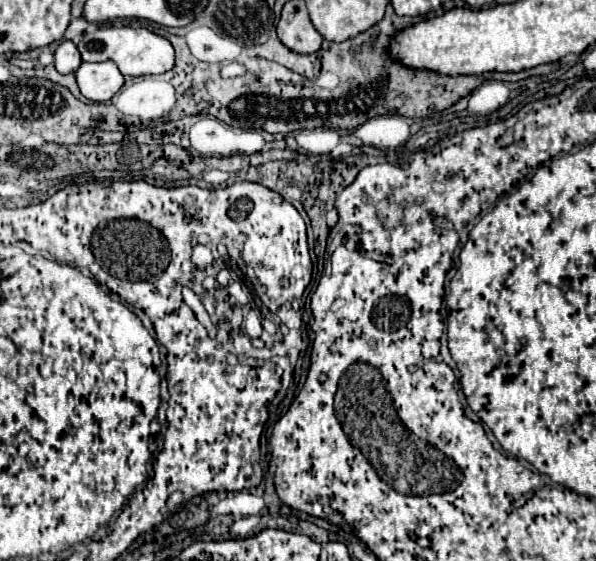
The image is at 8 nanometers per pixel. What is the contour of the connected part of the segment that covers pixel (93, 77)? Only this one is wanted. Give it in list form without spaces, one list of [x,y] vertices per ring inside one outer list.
[[[113,61],[83,63],[75,75],[81,95],[95,103],[107,103],[123,87],[123,75]]]

